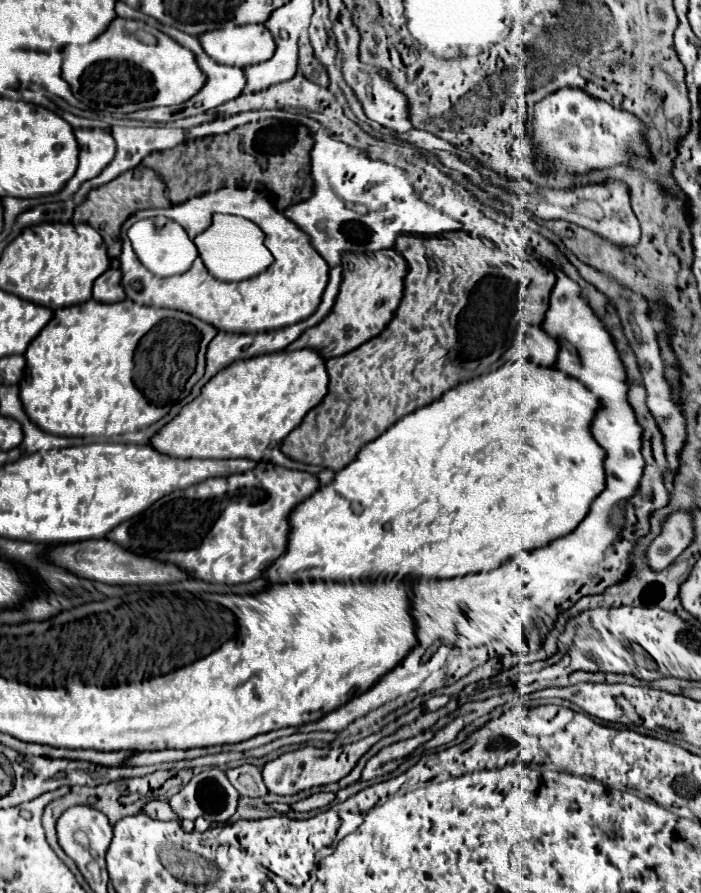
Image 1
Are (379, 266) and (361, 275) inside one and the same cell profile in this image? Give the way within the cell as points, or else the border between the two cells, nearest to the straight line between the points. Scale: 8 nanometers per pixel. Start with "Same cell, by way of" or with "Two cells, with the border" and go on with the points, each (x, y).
Same cell, by way of (368, 269)

